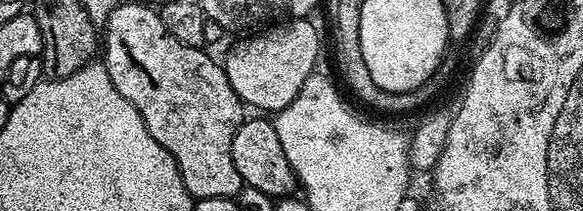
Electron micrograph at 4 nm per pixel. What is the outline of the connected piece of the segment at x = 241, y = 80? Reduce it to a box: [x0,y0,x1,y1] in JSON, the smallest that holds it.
[222,18,320,114]

